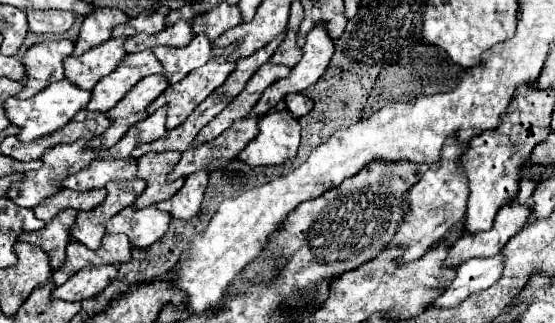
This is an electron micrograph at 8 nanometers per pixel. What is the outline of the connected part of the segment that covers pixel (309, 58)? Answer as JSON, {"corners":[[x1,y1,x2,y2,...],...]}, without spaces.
{"corners":[[318,23,306,39,306,45,302,47,304,57,302,61,292,69,292,73,276,83,272,83,260,97,260,101,252,109,254,115,268,113,284,95,288,93,302,93,310,85,314,85,326,71,332,55,334,55,334,41,328,35,328,29,324,23]]}

